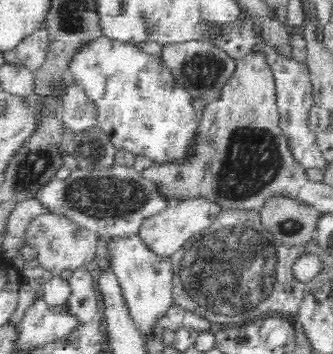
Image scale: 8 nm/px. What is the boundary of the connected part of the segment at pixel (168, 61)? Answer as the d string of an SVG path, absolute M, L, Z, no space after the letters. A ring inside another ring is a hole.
M200 40L161 44L161 52L157 57L181 90L189 94L192 99L203 100L207 103L219 96L221 88L228 78L233 76L236 67L235 61L231 60L224 52Z

